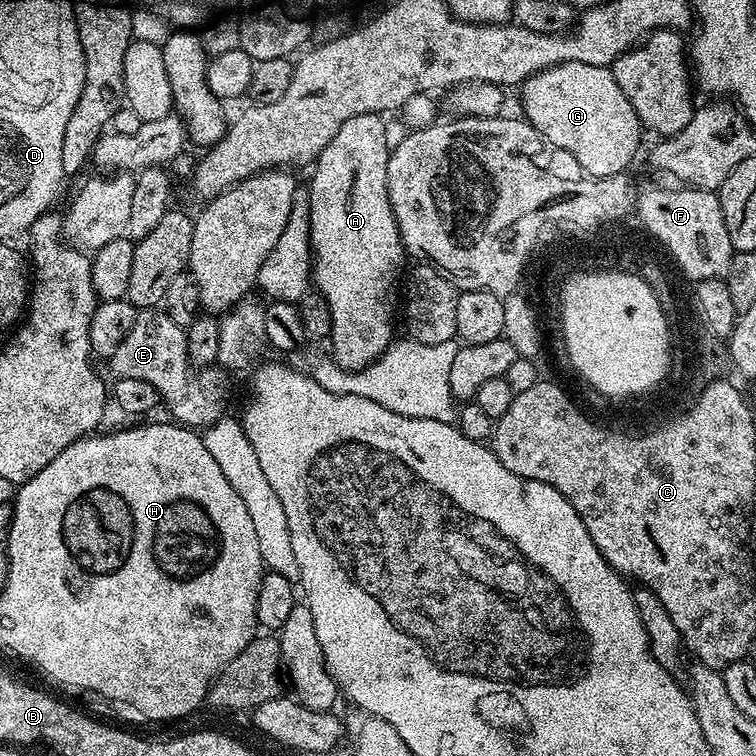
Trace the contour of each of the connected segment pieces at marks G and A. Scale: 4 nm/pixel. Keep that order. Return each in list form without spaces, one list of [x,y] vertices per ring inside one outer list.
[[[562,62],[553,68],[543,68],[522,85],[524,91],[523,119],[541,132],[554,146],[570,150],[574,158],[591,176],[619,176],[624,167],[636,156],[640,148],[642,125],[634,106],[622,94],[618,82],[614,82],[611,67],[586,66],[586,62]]]
[[[358,114],[354,118],[350,118],[342,126],[342,130],[338,130],[338,134],[334,134],[334,138],[327,146],[320,151],[320,155],[316,157],[311,165],[312,181],[306,184],[306,191],[309,198],[309,242],[311,244],[311,283],[314,285],[315,291],[319,292],[322,298],[326,298],[326,306],[330,306],[330,318],[332,319],[332,334],[330,343],[330,355],[332,359],[338,362],[338,366],[342,366],[351,372],[362,370],[366,366],[370,366],[379,358],[389,344],[394,339],[392,333],[392,319],[398,316],[398,300],[396,304],[396,287],[401,287],[404,272],[404,260],[406,261],[406,253],[404,251],[404,243],[400,237],[398,230],[398,222],[394,218],[394,210],[390,206],[390,198],[388,197],[388,183],[386,182],[386,166],[388,165],[388,154],[390,151],[390,140],[388,144],[388,128],[383,124],[381,117],[377,114]]]

